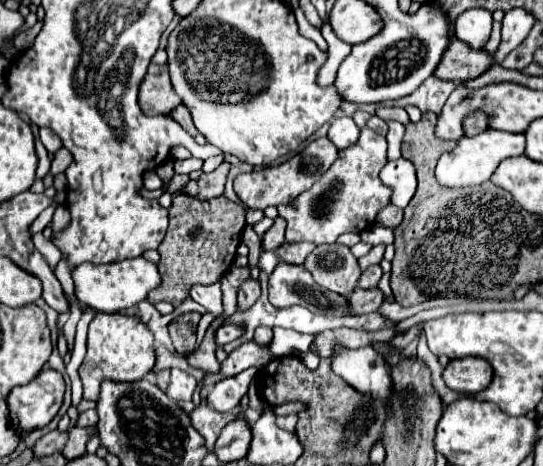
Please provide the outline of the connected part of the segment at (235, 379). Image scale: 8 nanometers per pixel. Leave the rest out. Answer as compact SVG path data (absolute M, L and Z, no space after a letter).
M248 368L248 370L244 370L244 372L236 374L236 376L224 378L222 382L214 384L210 388L210 392L208 392L210 408L220 410L220 412L228 412L228 410L236 408L240 398L248 392L248 386L254 380L254 376L256 376L256 370Z

